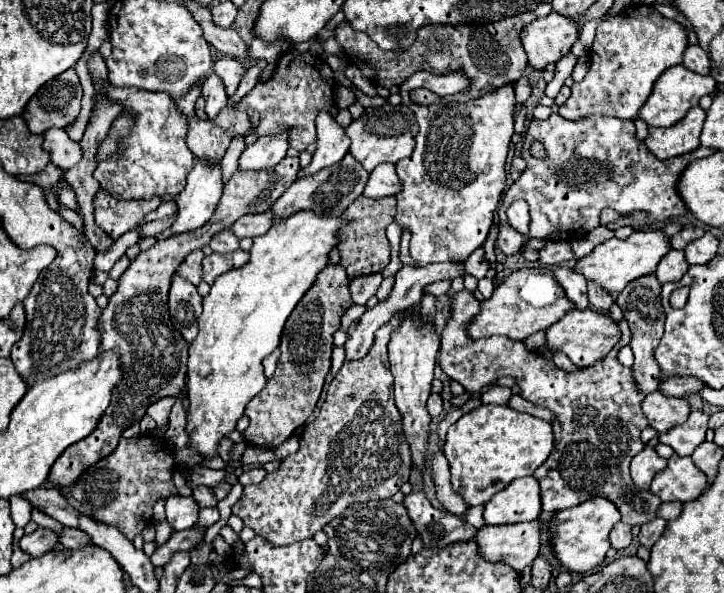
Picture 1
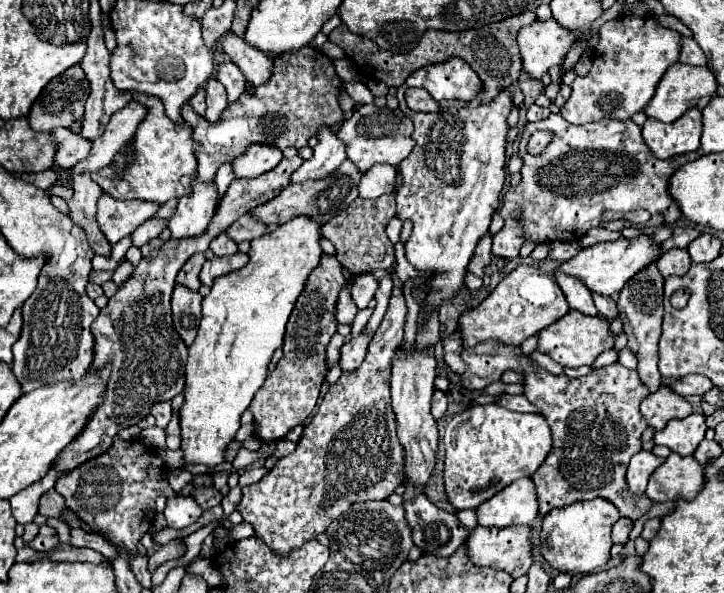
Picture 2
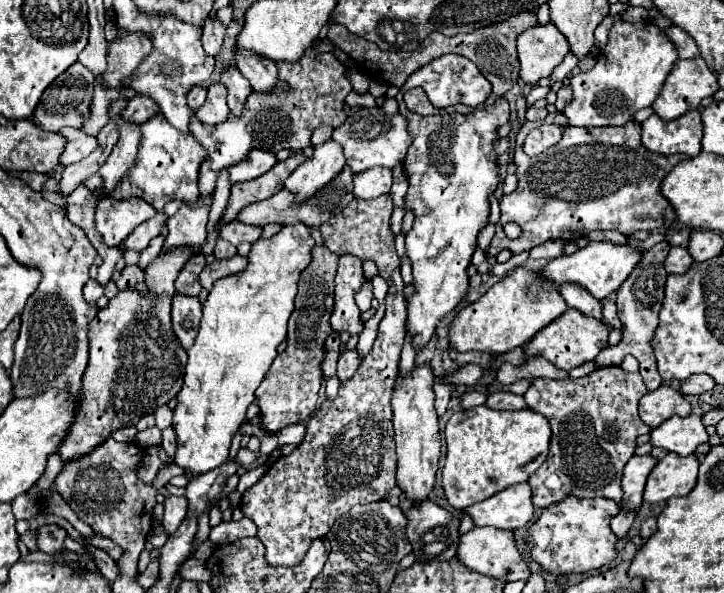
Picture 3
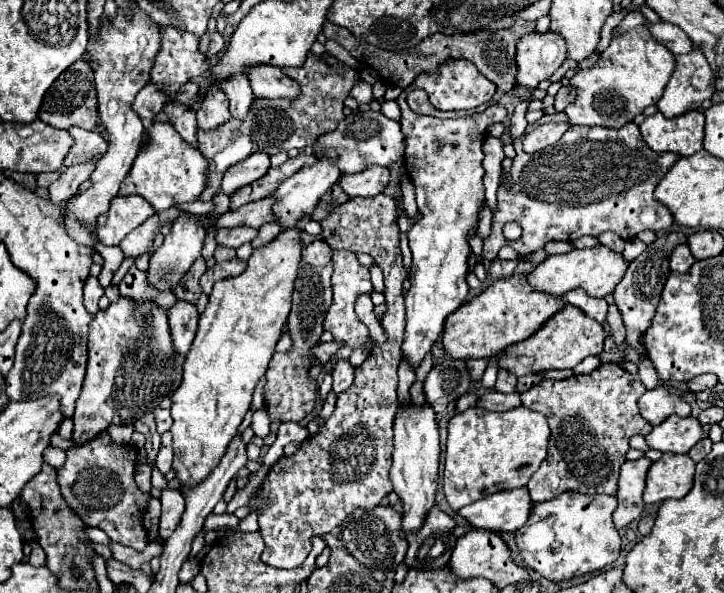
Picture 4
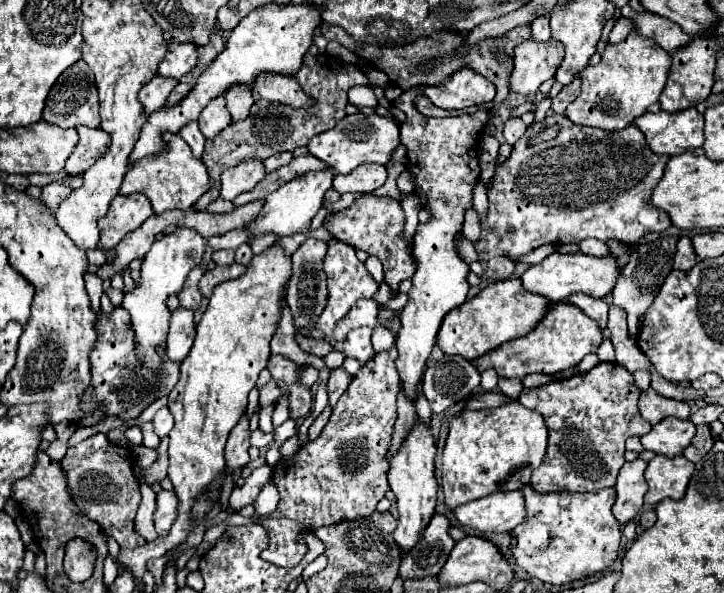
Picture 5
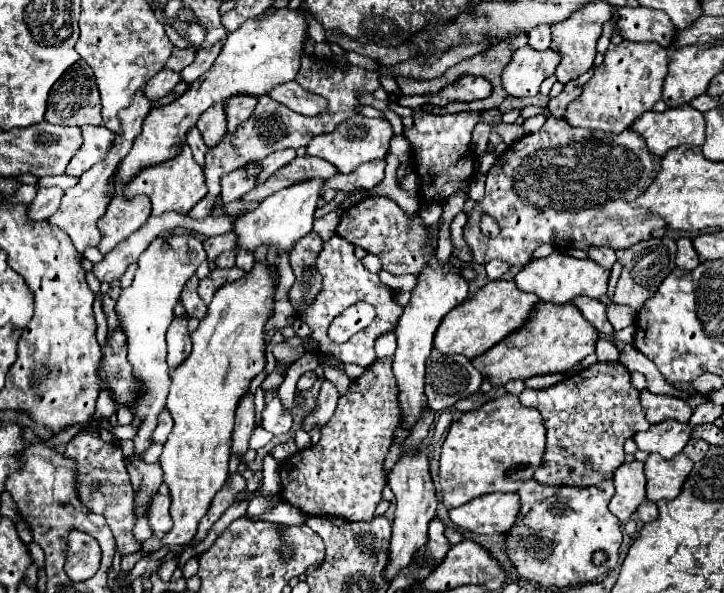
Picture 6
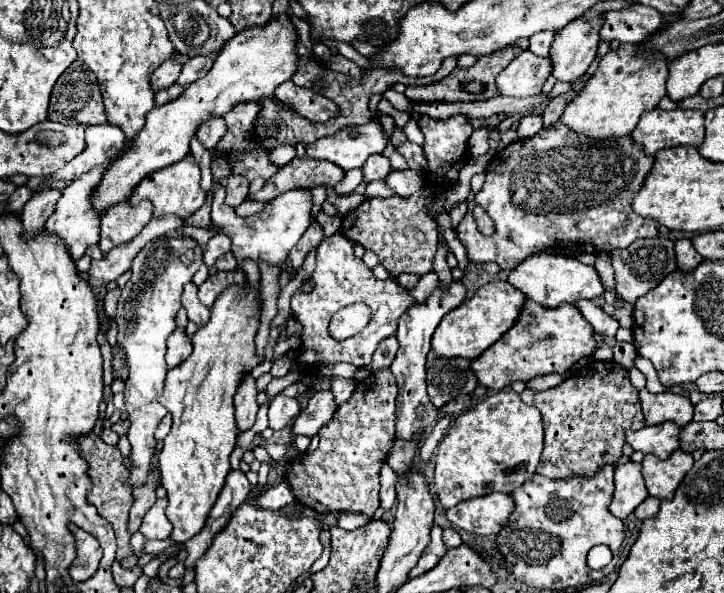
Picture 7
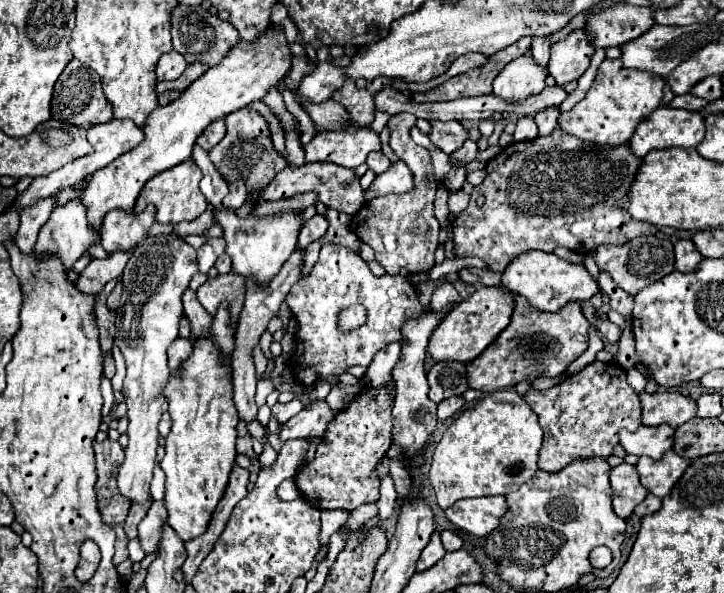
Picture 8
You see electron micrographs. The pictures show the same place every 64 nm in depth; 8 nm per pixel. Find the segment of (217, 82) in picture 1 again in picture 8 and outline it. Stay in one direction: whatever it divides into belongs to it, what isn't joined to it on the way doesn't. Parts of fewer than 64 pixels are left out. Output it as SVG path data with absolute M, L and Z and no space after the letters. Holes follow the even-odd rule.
M216 120L216 124L212 124L212 128L208 128L208 132L204 132L204 136L200 136L200 140L196 142L202 150L210 152L222 138L224 138L224 120Z

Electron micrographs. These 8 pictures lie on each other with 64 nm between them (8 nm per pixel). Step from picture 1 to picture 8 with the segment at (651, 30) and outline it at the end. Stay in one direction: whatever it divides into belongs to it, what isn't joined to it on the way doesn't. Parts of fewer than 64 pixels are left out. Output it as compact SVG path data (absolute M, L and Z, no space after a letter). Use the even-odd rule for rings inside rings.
M604 60L584 100L580 100L570 112L560 114L558 126L584 142L608 146L626 144L636 132L636 126L660 106L662 88L664 78L660 76L648 76L648 72L624 72L620 60Z

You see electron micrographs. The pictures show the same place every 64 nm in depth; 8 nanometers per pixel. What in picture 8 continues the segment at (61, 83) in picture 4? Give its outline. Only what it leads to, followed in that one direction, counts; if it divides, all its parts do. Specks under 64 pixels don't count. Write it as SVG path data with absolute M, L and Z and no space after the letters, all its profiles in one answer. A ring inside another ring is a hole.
M72 58L64 72L60 74L56 86L54 86L54 98L52 98L52 118L68 124L100 124L114 118L112 104L108 104L102 82L96 72L92 72L88 66L84 66L80 60Z

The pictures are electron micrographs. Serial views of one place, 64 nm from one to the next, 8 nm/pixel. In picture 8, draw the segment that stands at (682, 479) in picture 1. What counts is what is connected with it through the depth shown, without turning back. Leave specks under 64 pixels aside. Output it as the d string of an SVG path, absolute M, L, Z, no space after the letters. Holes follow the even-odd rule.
M672 450L664 452L660 460L652 460L648 456L640 456L636 464L636 472L640 476L642 486L658 498L668 496L672 486L688 468L688 460L676 456Z

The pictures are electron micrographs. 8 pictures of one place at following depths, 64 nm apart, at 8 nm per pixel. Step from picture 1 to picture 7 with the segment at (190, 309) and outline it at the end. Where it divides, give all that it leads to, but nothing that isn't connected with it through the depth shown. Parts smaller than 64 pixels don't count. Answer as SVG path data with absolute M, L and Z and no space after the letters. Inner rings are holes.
M176 328L176 332L168 338L168 352L166 352L168 368L176 368L180 362L184 362L188 358L190 352L192 352L190 338L186 336L186 332L182 328Z

